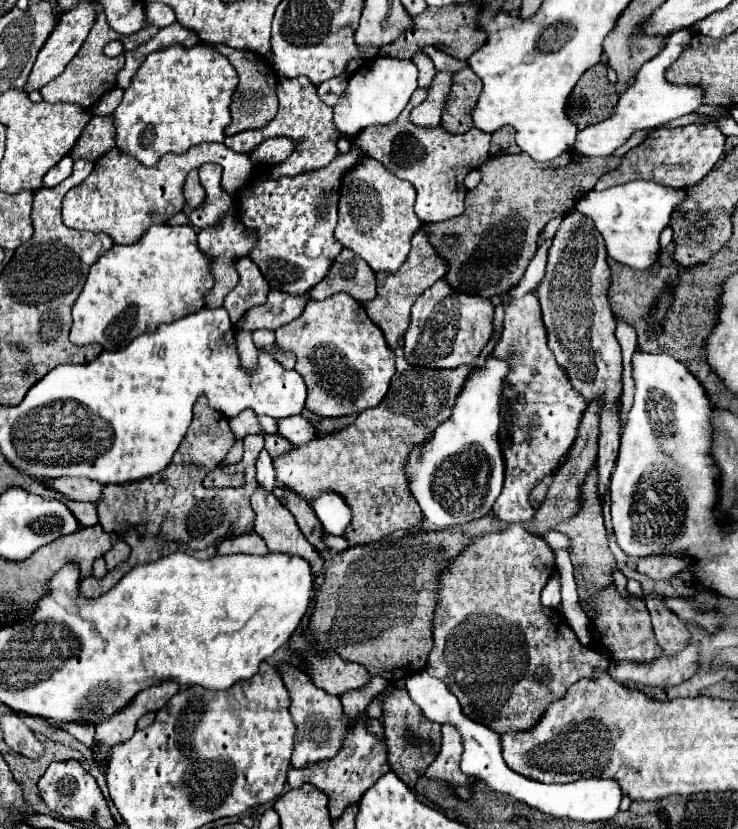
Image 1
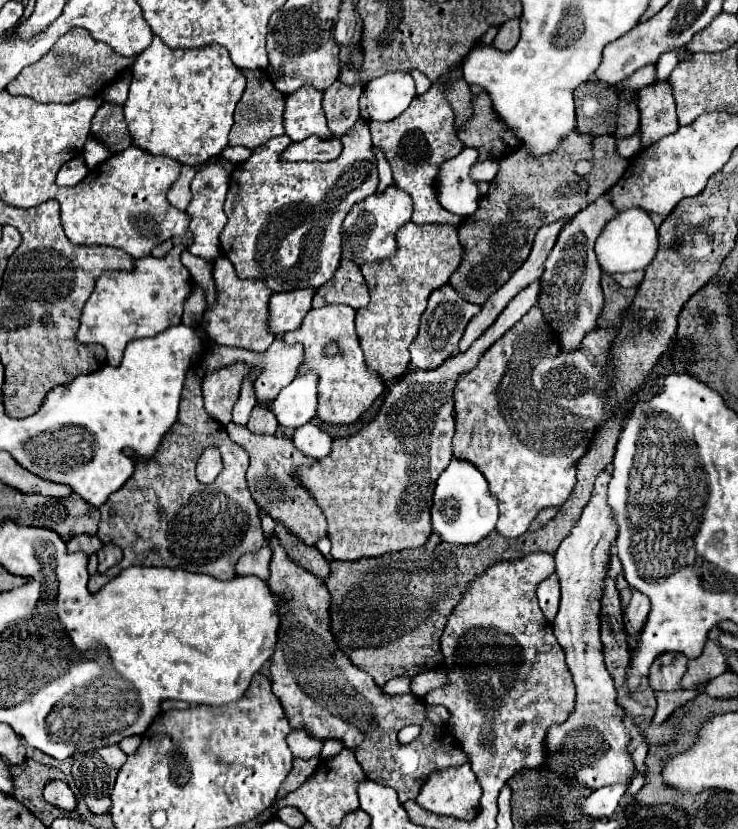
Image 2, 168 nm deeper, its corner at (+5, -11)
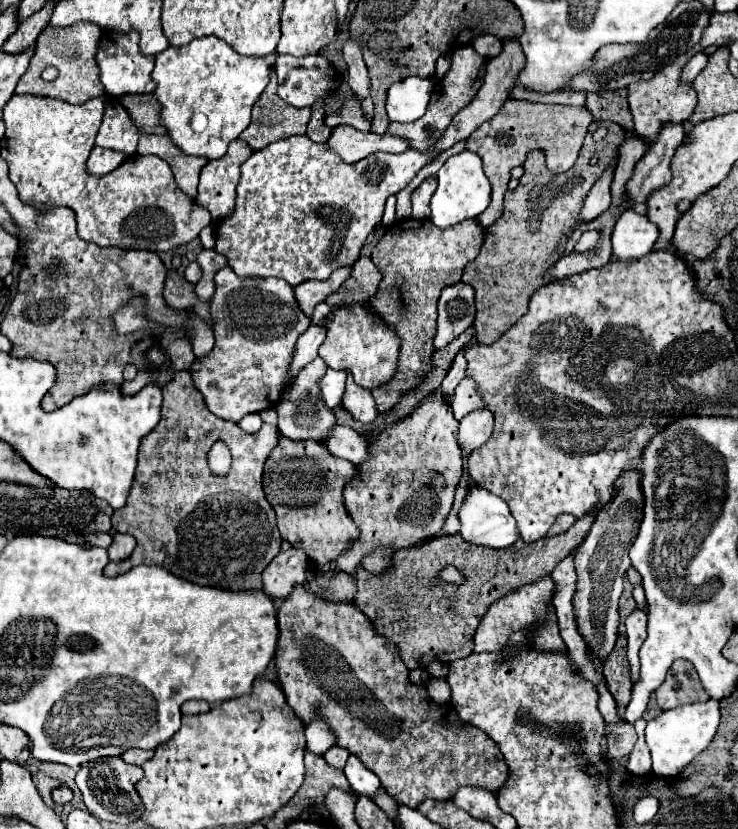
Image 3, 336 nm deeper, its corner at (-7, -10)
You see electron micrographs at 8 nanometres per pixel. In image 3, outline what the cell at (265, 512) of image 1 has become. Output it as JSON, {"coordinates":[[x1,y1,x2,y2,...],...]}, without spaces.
{"coordinates":[[296,587,280,605,278,627,280,637,274,661,288,705,302,723,310,723,316,711,320,711,338,737,338,745,354,753,378,775,382,787,398,805,416,809,426,799,452,799,456,789,464,785,482,787,492,793,504,785,508,767,498,745,486,737,484,731,462,723,450,703,434,703,432,697,428,697,426,685,410,683,410,671,402,663,398,647,388,645,358,607,352,603,328,603,308,593,304,587]]}

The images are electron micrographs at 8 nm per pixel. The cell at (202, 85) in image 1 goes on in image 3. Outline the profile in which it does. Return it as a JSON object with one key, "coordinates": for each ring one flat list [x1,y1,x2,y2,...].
{"coordinates":[[218,37,194,39,188,45,168,47,166,51,158,53,156,67,152,71,152,79,158,83,154,95,162,105,162,125,168,129,168,135,172,137,174,145,180,147,186,155,220,159,226,153,230,141,238,139,238,135,248,127,252,105,266,89,276,57,276,51,268,57,244,57]]}

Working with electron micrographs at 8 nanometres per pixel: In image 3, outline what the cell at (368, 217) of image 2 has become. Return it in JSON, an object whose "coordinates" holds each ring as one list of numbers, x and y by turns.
{"coordinates":[[428,177,422,185,412,193,412,215,414,219,426,219,430,213,430,197,436,191,436,177]]}

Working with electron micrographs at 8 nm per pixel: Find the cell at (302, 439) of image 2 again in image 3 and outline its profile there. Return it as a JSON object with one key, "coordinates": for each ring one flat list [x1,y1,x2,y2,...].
{"coordinates":[[336,425,330,433,330,437,324,441,328,451,340,459,346,459,354,465,360,465,368,461,368,439,366,435,356,433,350,427]]}

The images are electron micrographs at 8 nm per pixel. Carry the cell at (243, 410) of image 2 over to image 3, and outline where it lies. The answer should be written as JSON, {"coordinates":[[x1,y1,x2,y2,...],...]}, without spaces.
{"coordinates":[[248,415,248,417,244,417,238,425,240,425,246,433,256,433,256,431,262,427,262,419,260,419,260,415]]}

